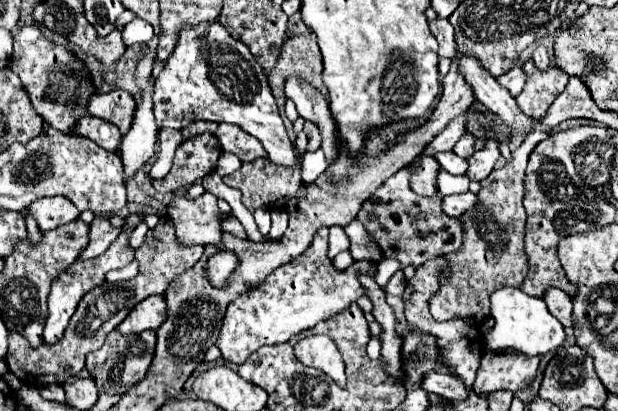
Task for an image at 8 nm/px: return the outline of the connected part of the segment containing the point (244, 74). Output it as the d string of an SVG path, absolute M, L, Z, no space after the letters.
M217 20L187 26L179 34L173 54L155 80L153 102L159 128L181 130L195 120L235 124L247 134L259 138L271 162L281 166L297 164L293 144L285 132L265 70L253 58L249 48L231 38Z

